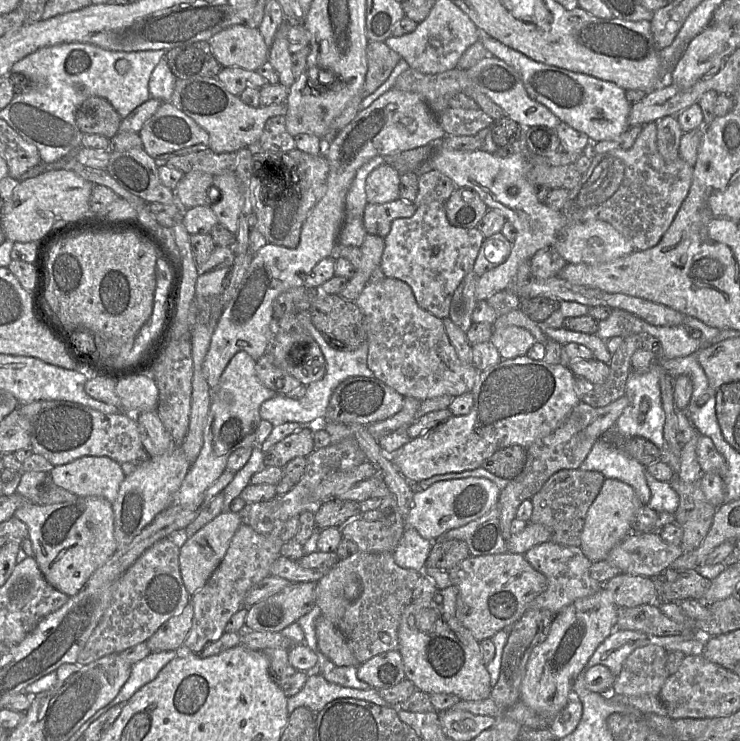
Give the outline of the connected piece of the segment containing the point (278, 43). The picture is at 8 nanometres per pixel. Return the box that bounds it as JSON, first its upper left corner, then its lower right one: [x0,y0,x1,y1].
[268,19,294,87]

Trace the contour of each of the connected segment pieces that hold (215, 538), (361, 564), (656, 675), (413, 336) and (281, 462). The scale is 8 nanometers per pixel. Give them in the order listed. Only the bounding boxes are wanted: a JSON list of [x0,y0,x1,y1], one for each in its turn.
[[179,512,242,596],[316,550,422,664],[612,644,670,696],[355,277,480,401],[263,427,314,468]]

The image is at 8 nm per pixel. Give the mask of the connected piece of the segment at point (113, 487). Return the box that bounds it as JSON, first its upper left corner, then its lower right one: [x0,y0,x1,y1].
[49,456,125,503]

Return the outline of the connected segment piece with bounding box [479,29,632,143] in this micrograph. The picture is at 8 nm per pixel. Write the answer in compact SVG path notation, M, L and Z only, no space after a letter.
M480 29L479 41L489 55L504 61L519 73L528 95L533 100L546 106L562 122L585 133L590 142L616 140L629 129L628 116L632 105L626 99L626 90L613 82L537 62Z

